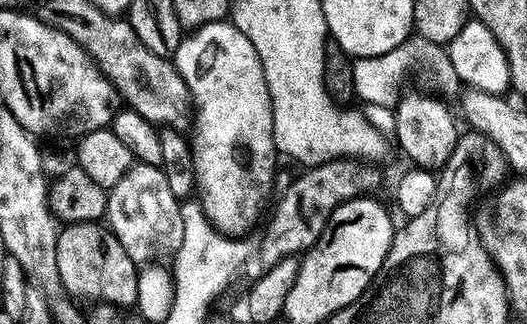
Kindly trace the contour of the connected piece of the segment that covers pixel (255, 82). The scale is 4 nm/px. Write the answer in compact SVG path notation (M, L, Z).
M229 19L212 21L186 32L177 48L175 64L183 83L187 83L195 110L191 121L191 144L197 176L196 192L201 206L221 233L243 235L261 217L261 208L273 189L273 176L277 173L279 160L272 137L272 101L264 81L263 65L251 41Z

